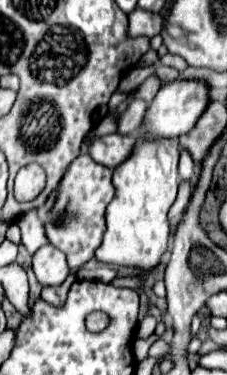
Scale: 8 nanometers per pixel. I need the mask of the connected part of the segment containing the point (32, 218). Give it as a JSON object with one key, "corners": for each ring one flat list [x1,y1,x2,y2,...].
{"corners":[[36,209,24,211,18,219,16,225,22,229,22,243,28,249,28,253,32,255,36,249,40,249,42,245,48,243,48,237,44,237,44,223,38,217]]}

